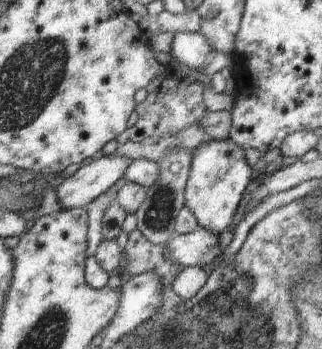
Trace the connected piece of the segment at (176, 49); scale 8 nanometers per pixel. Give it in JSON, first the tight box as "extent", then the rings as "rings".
{"extent":[170,32,212,72],"rings":[[[175,32],[170,46],[172,57],[199,72],[212,59],[212,48],[201,33]]]}

